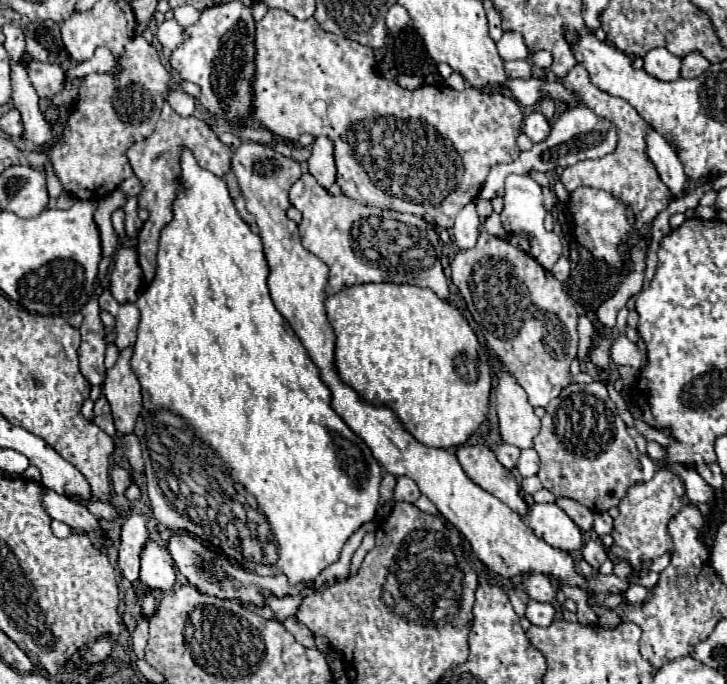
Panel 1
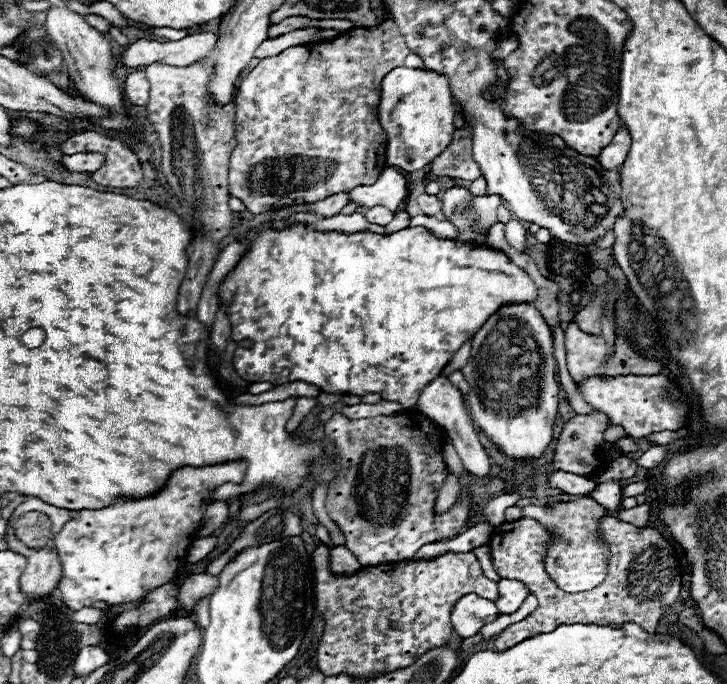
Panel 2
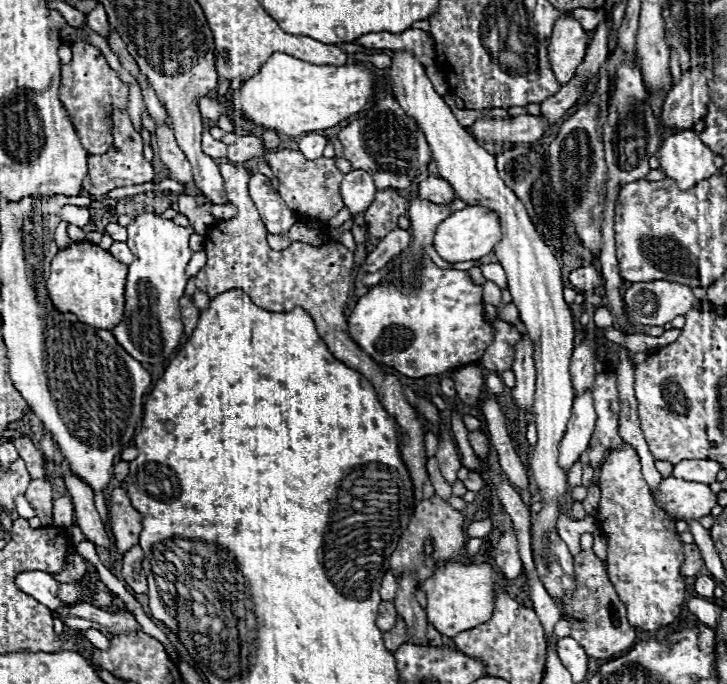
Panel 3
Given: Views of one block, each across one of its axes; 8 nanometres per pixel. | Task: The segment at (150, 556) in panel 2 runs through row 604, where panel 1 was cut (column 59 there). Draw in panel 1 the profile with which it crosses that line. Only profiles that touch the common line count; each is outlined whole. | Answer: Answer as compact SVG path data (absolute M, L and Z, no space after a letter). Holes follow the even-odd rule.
M32 60L26 70L28 70L28 76L30 76L30 82L34 84L34 88L40 96L40 106L42 106L42 112L44 112L46 120L48 122L58 120L60 110L54 108L48 98L62 92L64 70L58 64L42 64L38 60Z

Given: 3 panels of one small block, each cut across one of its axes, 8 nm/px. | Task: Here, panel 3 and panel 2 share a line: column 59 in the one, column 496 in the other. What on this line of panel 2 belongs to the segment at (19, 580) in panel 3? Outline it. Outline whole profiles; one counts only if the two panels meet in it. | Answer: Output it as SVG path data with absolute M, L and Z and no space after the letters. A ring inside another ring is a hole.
M502 578L500 582L496 582L500 594L494 600L496 608L500 610L500 614L512 614L520 608L520 604L524 602L524 598L528 596L528 588L518 582L518 580L510 580L510 578Z

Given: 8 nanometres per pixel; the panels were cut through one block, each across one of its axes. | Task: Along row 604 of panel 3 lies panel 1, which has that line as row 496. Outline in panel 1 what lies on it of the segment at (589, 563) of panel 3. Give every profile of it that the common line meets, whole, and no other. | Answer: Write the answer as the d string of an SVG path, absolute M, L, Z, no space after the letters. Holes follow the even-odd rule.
M602 382L566 386L560 392L560 396L546 406L540 434L534 440L534 450L542 460L538 472L542 486L558 498L570 498L588 506L592 512L608 512L612 506L618 506L630 486L650 480L656 472L654 462L638 452L636 442L628 434L628 428L622 418L620 418L620 432L618 432L618 410L608 396L606 384Z

